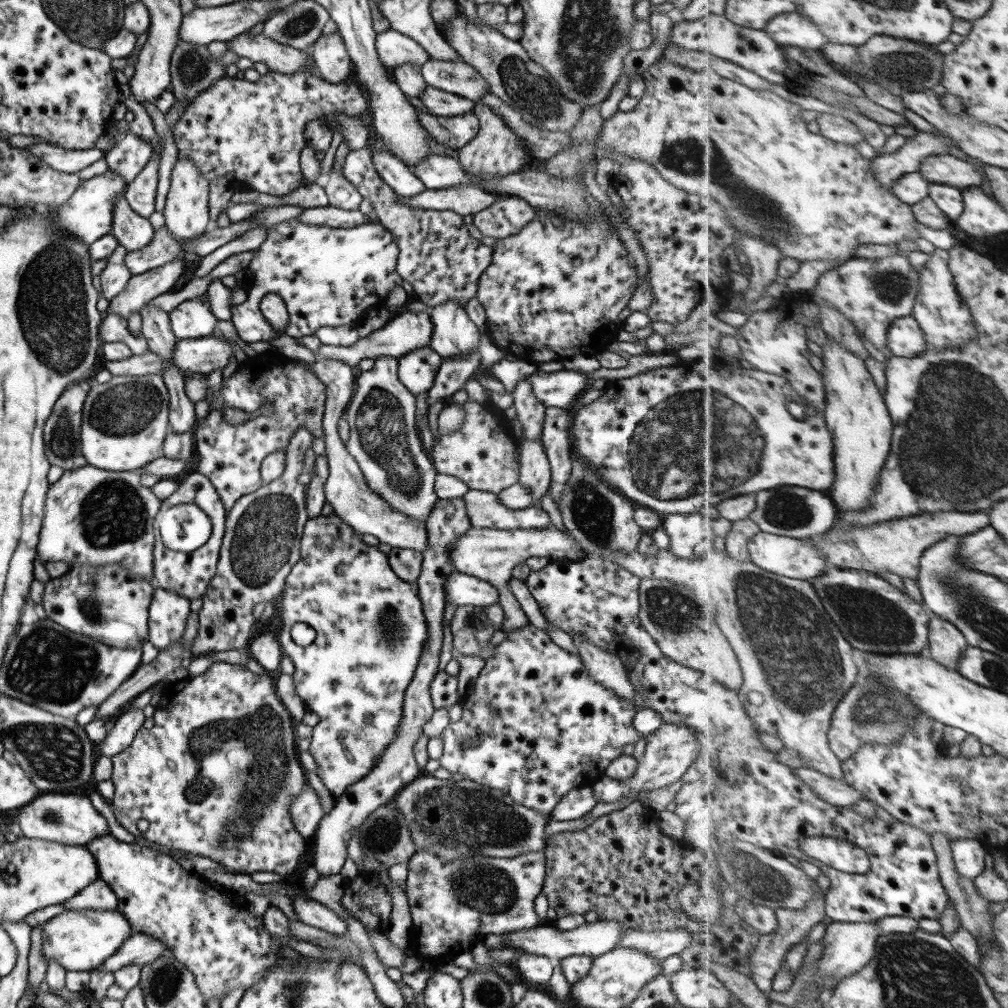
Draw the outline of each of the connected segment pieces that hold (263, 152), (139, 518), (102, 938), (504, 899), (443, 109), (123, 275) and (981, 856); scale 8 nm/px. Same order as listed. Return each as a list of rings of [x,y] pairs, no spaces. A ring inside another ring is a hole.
[[[306,70],[294,74],[269,71],[256,83],[247,82],[245,79],[238,80],[235,76],[224,76],[202,91],[176,122],[173,133],[178,147],[178,160],[190,159],[208,181],[224,177],[239,190],[256,190],[262,194],[284,196],[304,184],[300,154],[307,146],[304,140],[306,123],[335,111],[362,118],[368,126],[368,134],[375,135],[369,103],[357,84],[330,84]]]
[[[92,465],[64,471],[60,479],[49,486],[36,554],[44,566],[49,562],[58,561],[68,564],[70,569],[84,564],[120,564],[128,570],[130,578],[140,578],[154,584],[153,546],[161,502],[151,488],[141,483],[141,476],[134,471],[114,472]]]
[[[68,910],[42,924],[42,954],[45,962],[56,960],[67,971],[98,968],[135,932],[127,918],[118,911]]]
[[[417,849],[417,851],[409,858],[407,865],[408,874],[405,893],[409,902],[411,919],[413,920],[413,926],[410,931],[409,949],[414,952],[414,955],[418,957],[420,962],[434,965],[436,970],[442,964],[453,962],[454,958],[456,958],[456,954],[470,951],[474,943],[483,942],[484,936],[487,934],[501,935],[507,932],[514,932],[518,929],[525,929],[526,927],[532,928],[544,924],[544,922],[538,918],[535,911],[536,897],[541,893],[545,883],[545,852],[543,850],[539,850],[538,852],[526,852],[520,856],[508,858],[492,858],[490,856],[472,855],[466,858],[459,858],[458,860],[442,860],[433,852],[428,852],[424,849]]]
[[[426,86],[426,91],[419,98],[428,109],[428,114],[438,117],[454,117],[472,113],[476,104],[458,94],[430,86]]]
[[[118,245],[107,258],[106,268],[100,273],[101,296],[111,301],[119,292],[126,288],[132,278],[132,272],[127,267],[125,256],[128,254],[125,246]]]
[[[962,839],[953,842],[952,851],[957,871],[965,878],[976,880],[986,871],[987,847],[978,840]]]

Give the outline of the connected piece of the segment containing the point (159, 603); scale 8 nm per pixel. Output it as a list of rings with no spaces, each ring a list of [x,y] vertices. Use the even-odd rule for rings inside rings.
[[[157,587],[148,612],[148,641],[159,652],[181,639],[190,617],[190,600]]]

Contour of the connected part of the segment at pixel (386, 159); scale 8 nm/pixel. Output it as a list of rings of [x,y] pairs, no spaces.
[[[376,150],[371,152],[371,156],[379,177],[398,195],[416,196],[425,189],[425,184],[411,171],[411,168],[390,152]]]

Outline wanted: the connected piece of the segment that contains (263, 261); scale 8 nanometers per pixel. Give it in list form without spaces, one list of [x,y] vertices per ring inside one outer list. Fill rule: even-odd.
[[[283,221],[274,226],[268,227],[267,233],[268,236],[265,238],[265,241],[254,250],[255,255],[250,261],[247,268],[251,268],[253,274],[250,276],[250,279],[247,281],[248,296],[247,299],[239,305],[231,307],[232,317],[231,320],[233,325],[237,330],[237,334],[242,341],[246,343],[251,342],[260,342],[260,341],[269,341],[272,338],[278,338],[283,334],[292,336],[294,338],[300,338],[302,336],[308,336],[309,334],[315,334],[315,332],[322,327],[339,327],[339,326],[357,326],[361,322],[361,319],[364,317],[364,314],[367,310],[370,310],[373,307],[378,307],[384,304],[387,296],[395,289],[397,284],[402,284],[403,278],[396,272],[396,265],[398,260],[398,255],[400,249],[398,248],[397,242],[395,241],[395,236],[386,230],[380,222],[371,222],[356,226],[354,228],[330,228],[328,226],[314,226],[310,224],[300,223],[300,221]],[[268,292],[274,292],[280,295],[287,306],[287,311],[289,312],[289,323],[286,327],[285,332],[276,332],[273,330],[272,325],[261,315],[259,309],[259,302],[261,298]]]

